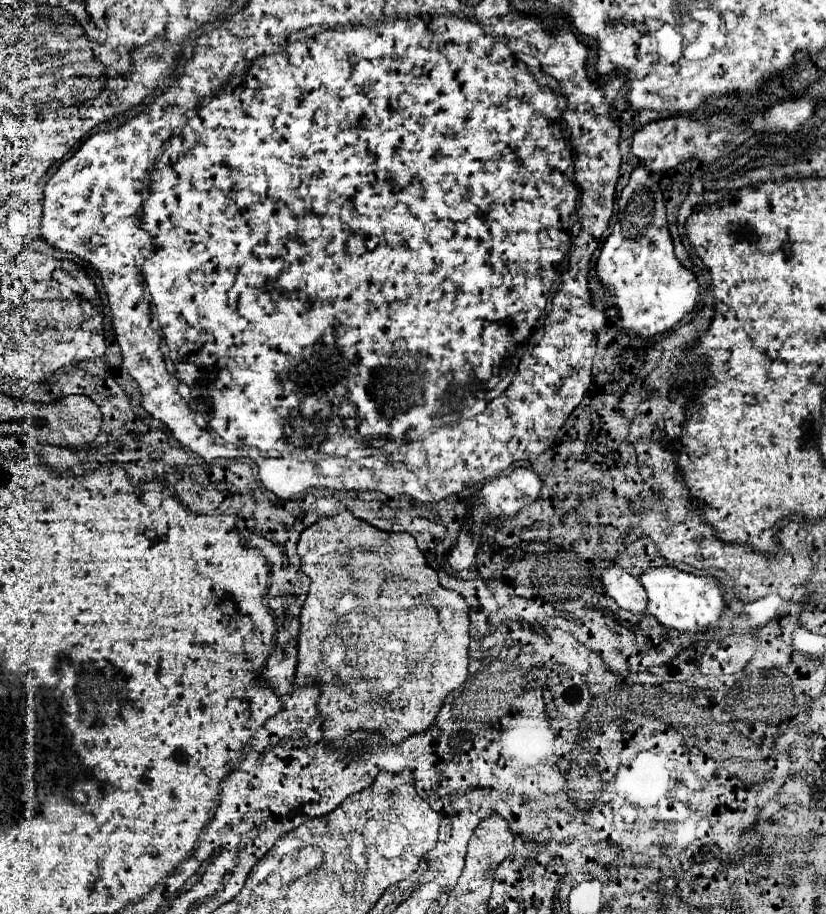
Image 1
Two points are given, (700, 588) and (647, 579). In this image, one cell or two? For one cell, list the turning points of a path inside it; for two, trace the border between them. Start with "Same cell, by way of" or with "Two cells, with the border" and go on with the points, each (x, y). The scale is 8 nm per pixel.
Same cell, by way of (698, 587)

